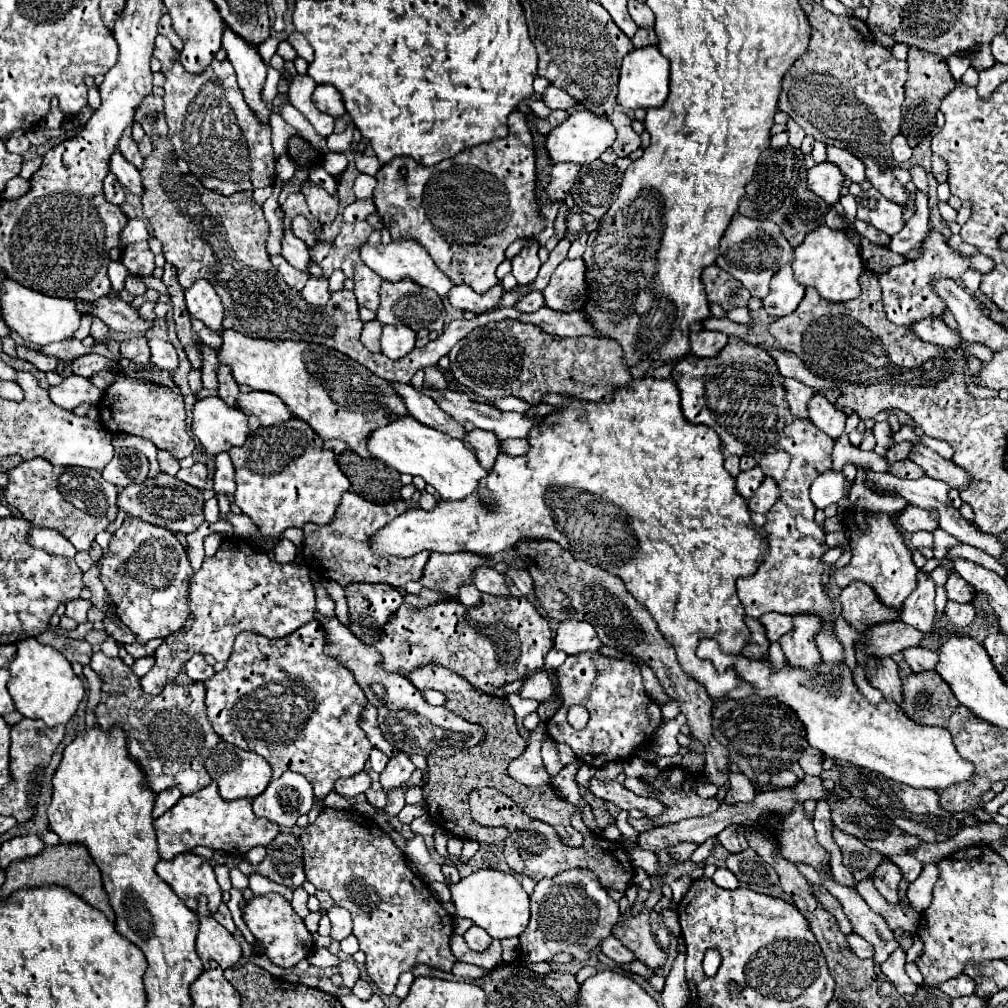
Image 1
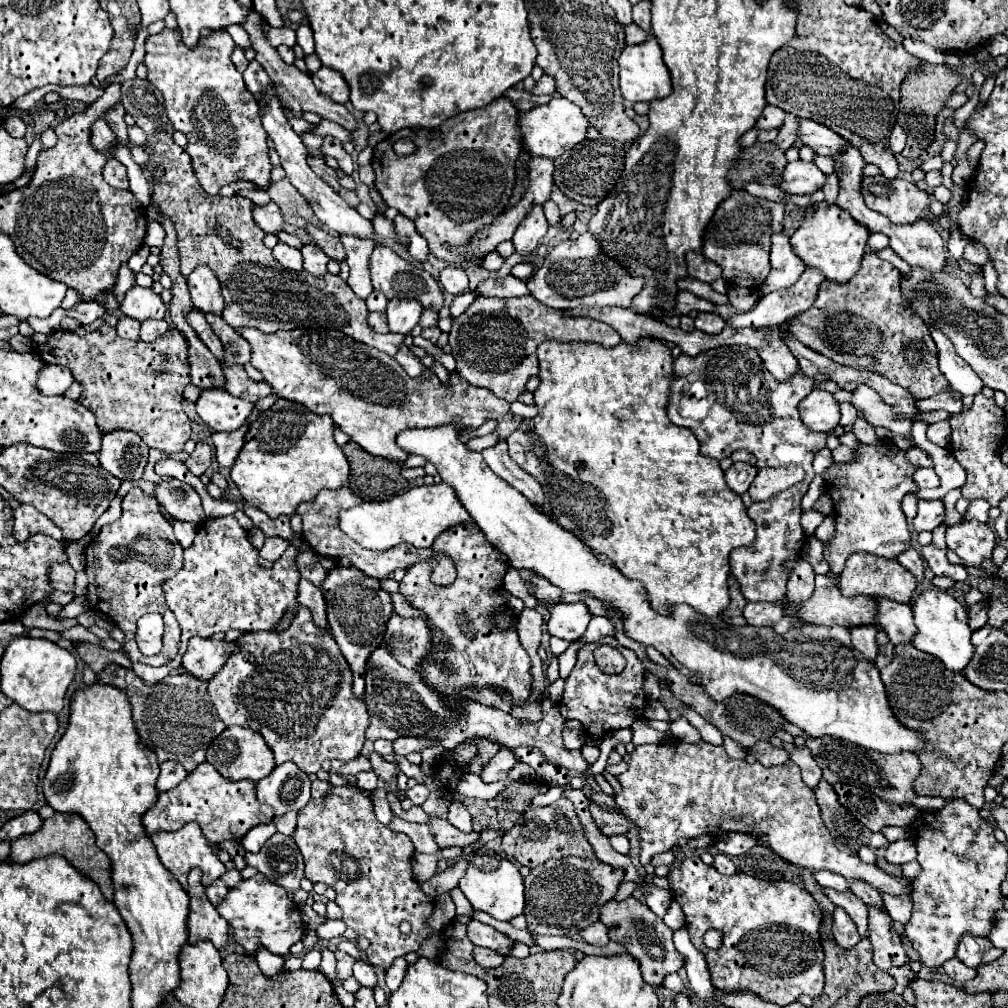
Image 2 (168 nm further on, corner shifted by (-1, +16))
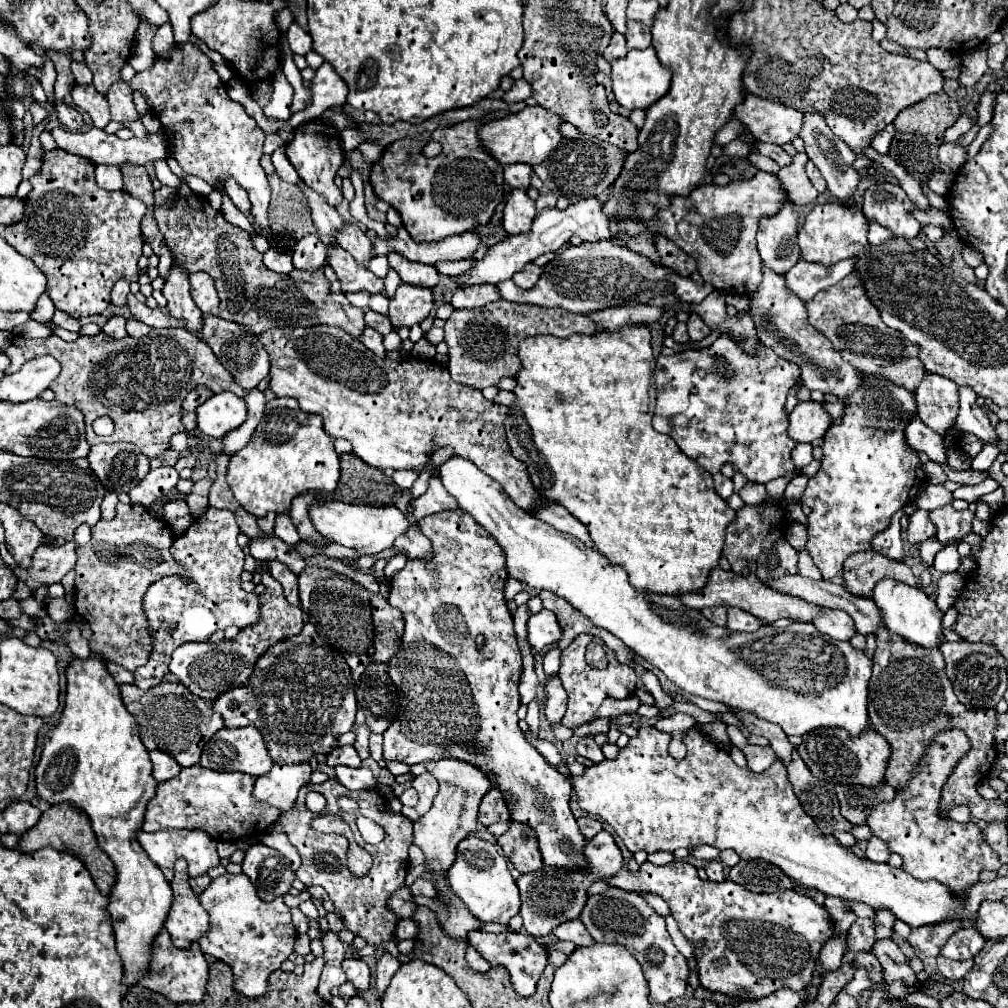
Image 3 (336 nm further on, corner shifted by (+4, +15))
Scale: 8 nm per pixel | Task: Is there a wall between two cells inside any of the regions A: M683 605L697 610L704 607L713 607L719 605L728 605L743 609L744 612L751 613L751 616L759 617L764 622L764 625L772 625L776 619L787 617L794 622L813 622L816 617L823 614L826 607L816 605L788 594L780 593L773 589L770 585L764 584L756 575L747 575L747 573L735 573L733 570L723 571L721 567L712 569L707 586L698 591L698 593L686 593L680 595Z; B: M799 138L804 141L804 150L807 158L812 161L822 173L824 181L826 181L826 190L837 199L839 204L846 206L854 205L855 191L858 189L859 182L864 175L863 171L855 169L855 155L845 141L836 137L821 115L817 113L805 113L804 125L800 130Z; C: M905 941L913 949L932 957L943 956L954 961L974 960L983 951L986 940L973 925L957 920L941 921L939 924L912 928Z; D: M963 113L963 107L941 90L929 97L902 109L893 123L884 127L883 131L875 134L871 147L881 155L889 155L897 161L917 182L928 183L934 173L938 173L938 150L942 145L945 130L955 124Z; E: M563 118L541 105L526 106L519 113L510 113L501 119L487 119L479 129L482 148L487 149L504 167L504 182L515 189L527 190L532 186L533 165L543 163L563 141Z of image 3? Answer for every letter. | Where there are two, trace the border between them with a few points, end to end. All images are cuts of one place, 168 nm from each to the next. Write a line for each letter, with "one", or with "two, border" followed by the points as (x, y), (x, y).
A: one
B: one
C: two, border (966, 924), (959, 928), (944, 943), (940, 950), (941, 955)
D: two, border (893, 123), (894, 134), (889, 145), (888, 154)
E: two, border (504, 166), (507, 163), (526, 163), (531, 166)

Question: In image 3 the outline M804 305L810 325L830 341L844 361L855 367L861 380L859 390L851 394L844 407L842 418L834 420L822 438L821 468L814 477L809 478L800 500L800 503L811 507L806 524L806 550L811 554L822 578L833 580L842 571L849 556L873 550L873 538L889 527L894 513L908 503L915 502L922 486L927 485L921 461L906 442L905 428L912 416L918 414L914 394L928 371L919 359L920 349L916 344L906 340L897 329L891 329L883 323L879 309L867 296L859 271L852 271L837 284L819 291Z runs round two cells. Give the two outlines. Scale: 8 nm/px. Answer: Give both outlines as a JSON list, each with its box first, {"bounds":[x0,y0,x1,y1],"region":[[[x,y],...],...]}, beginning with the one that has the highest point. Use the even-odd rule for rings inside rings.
[{"bounds":[804,271,928,394],"region":[[[852,271],[837,284],[819,291],[804,305],[810,325],[830,341],[833,349],[841,354],[844,361],[855,367],[859,375],[885,377],[894,385],[915,394],[919,383],[928,374],[918,356],[920,349],[906,340],[900,331],[883,323],[879,309],[867,296],[859,271]]]},{"bounds":[800,374,927,580],"region":[[[865,374],[860,375],[860,380],[861,386],[856,393],[851,394],[842,418],[834,420],[822,438],[821,468],[814,477],[809,478],[800,500],[800,503],[811,507],[806,524],[806,550],[826,580],[833,580],[839,575],[849,556],[873,550],[873,538],[889,527],[894,513],[908,503],[915,502],[922,486],[927,485],[921,461],[905,438],[907,422],[910,422],[914,414],[918,414],[914,394],[902,386],[894,385],[885,377]]]}]

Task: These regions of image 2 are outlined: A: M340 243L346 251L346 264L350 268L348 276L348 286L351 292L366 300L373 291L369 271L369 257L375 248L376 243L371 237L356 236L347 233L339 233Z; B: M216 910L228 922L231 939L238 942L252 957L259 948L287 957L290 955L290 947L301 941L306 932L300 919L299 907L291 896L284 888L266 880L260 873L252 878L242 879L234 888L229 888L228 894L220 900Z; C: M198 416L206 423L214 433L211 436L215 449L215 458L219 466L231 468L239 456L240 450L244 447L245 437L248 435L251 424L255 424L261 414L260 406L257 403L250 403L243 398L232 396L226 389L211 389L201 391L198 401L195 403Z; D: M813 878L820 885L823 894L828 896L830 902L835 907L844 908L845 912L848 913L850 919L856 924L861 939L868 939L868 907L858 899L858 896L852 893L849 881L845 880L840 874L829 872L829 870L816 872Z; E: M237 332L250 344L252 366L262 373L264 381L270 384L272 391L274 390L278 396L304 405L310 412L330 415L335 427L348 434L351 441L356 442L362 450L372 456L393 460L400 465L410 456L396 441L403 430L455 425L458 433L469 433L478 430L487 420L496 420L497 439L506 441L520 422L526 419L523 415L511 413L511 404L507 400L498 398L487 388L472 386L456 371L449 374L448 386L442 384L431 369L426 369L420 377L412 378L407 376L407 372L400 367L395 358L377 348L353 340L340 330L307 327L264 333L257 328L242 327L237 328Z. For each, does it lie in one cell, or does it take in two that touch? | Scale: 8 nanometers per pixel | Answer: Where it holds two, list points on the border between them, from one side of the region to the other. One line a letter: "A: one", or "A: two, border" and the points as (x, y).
A: one
B: one
C: two, border (253, 403), (250, 415), (242, 425), (232, 431), (216, 431), (214, 433)
D: two, border (822, 890), (829, 887), (838, 891), (851, 891)
E: one

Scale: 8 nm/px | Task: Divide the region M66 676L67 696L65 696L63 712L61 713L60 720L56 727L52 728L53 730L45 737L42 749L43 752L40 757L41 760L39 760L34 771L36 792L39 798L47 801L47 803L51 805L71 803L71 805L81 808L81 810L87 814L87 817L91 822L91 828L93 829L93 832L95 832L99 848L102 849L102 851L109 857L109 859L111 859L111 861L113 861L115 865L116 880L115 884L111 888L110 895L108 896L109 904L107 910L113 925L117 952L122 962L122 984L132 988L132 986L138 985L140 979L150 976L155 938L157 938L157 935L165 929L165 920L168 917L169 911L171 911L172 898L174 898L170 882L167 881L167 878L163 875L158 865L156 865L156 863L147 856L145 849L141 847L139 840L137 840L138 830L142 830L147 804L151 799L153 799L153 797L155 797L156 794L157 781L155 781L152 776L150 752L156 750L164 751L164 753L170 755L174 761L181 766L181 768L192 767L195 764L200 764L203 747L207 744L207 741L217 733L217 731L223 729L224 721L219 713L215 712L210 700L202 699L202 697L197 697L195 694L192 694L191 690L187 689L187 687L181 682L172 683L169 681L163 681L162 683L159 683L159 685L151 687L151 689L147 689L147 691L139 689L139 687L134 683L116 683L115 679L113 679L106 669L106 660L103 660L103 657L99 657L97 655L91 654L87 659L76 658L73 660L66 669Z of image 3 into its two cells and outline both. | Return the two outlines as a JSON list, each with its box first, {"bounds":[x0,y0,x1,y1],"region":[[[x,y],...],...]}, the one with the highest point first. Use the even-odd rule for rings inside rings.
[{"bounds":[34,654,174,988],"region":[[[91,654],[87,659],[78,659],[73,660],[71,664],[68,665],[66,669],[66,681],[67,681],[67,696],[65,696],[65,706],[63,707],[63,712],[61,713],[60,720],[55,728],[48,733],[45,737],[45,742],[43,745],[43,752],[41,753],[41,757],[37,767],[34,771],[35,783],[36,783],[36,792],[39,798],[47,801],[47,803],[59,804],[59,803],[71,803],[71,805],[75,805],[78,808],[81,808],[89,821],[91,822],[91,828],[93,832],[95,832],[97,842],[99,848],[113,861],[116,869],[116,880],[115,884],[112,886],[110,895],[108,896],[109,904],[107,907],[109,918],[111,918],[111,922],[113,925],[113,930],[116,938],[116,948],[121,958],[122,967],[123,967],[123,977],[122,984],[126,985],[129,988],[132,988],[134,985],[138,985],[140,979],[143,979],[146,976],[150,976],[150,967],[152,954],[154,951],[155,938],[161,931],[165,929],[165,920],[168,917],[169,911],[171,911],[172,898],[174,898],[174,893],[172,892],[172,888],[170,882],[167,881],[167,878],[161,872],[158,865],[149,857],[143,847],[139,844],[139,840],[137,840],[138,830],[142,830],[145,812],[147,808],[147,804],[156,794],[157,781],[153,779],[152,776],[152,764],[150,761],[150,752],[146,749],[145,745],[141,741],[141,738],[138,733],[138,724],[136,724],[135,718],[130,715],[127,708],[125,708],[125,704],[123,704],[123,699],[121,698],[121,693],[119,690],[119,684],[116,683],[115,679],[108,673],[106,669],[106,660],[103,660],[103,657],[99,657],[97,655]]]},{"bounds":[119,681,224,767],"region":[[[163,681],[147,691],[134,683],[119,684],[123,704],[138,724],[138,733],[149,752],[161,750],[184,767],[200,764],[203,747],[207,741],[223,729],[224,721],[215,712],[212,702],[191,693],[183,683]]]}]

